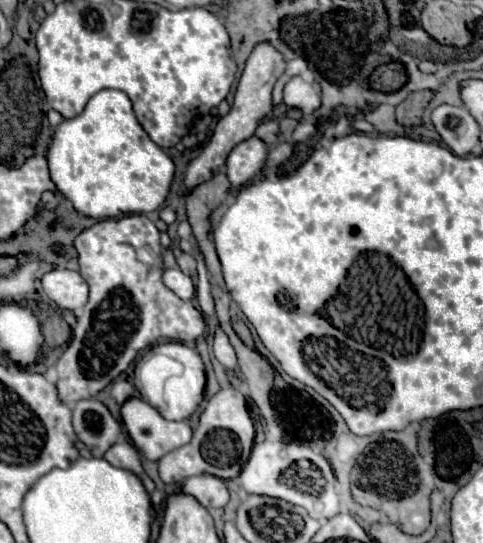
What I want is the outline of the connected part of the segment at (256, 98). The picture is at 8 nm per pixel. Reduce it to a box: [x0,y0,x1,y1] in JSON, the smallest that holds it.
[183,42,287,190]

